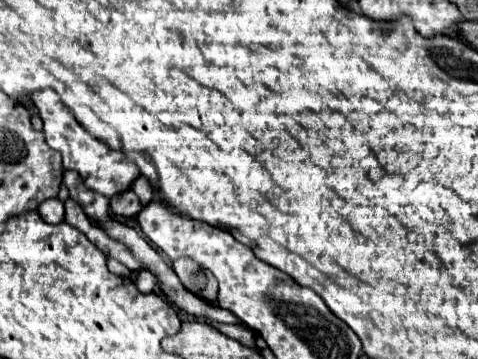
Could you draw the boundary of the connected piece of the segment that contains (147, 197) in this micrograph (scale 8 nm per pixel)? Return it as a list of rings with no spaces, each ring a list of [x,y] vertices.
[[[142,177],[136,179],[136,185],[132,185],[132,191],[138,195],[142,205],[148,205],[152,201],[152,197],[154,197],[154,189]]]

